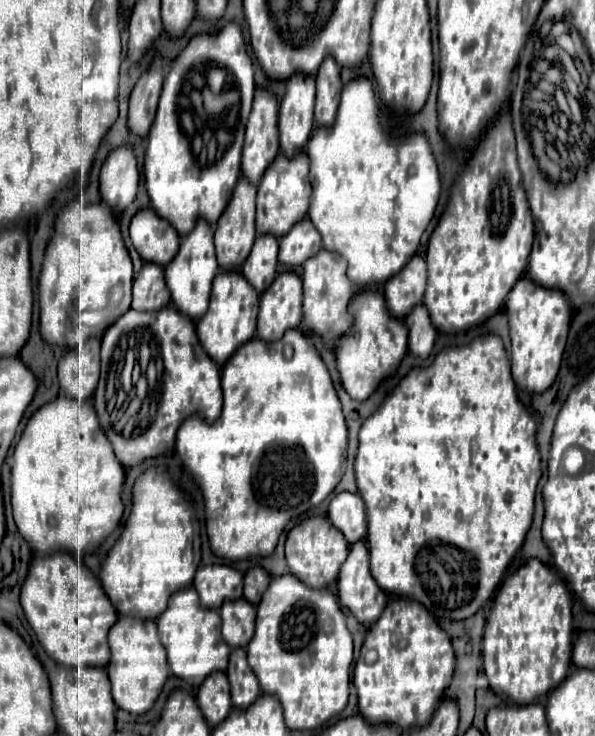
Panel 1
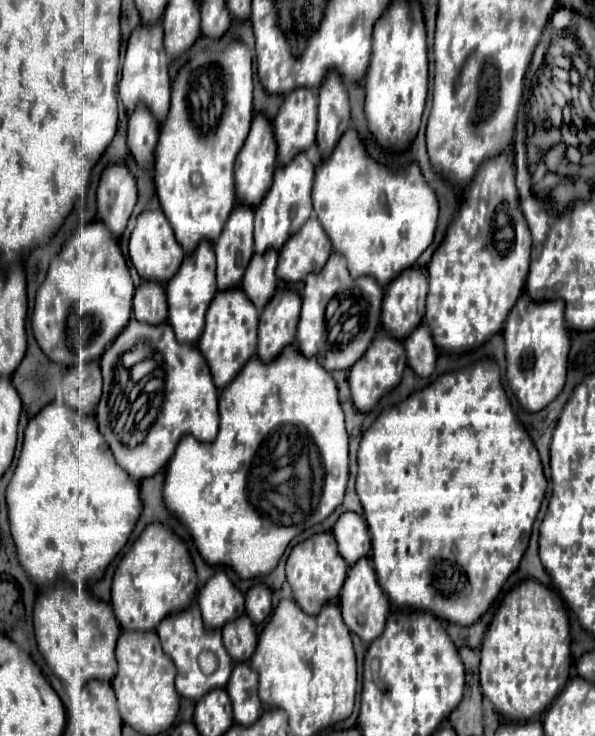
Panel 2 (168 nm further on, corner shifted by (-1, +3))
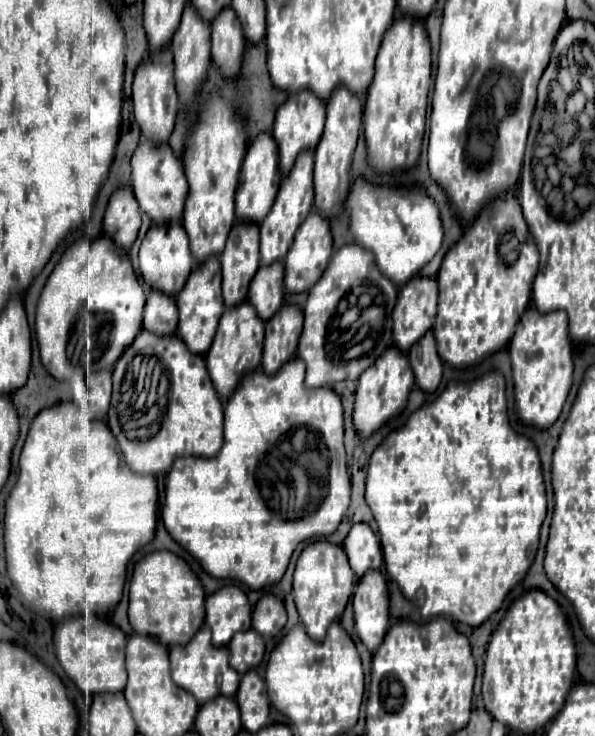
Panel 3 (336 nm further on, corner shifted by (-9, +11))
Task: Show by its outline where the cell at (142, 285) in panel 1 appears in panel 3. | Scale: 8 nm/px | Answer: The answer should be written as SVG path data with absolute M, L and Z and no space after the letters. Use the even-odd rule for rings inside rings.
M150 290L144 306L144 328L148 328L150 332L176 332L176 324L176 300L160 290Z

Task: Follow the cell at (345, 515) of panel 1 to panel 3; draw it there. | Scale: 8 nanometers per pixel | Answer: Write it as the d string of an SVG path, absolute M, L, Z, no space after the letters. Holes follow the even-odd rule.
M356 522L350 528L342 546L344 546L350 566L358 578L364 576L364 572L370 568L380 568L380 564L382 564L380 540L376 538L376 534L372 532L372 528L366 522Z

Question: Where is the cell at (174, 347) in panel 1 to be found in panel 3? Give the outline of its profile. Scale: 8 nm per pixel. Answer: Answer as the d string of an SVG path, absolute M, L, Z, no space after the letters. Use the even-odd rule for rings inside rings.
M140 330L136 340L124 350L120 360L114 364L112 372L114 392L112 404L108 410L108 426L116 436L124 460L132 472L138 474L160 474L168 472L174 458L178 456L216 456L224 440L224 408L218 392L212 388L212 380L208 376L208 368L204 364L202 354L192 354L182 338L176 334L156 336L148 330ZM136 356L154 356L154 362L144 366L142 374L132 372L132 362Z

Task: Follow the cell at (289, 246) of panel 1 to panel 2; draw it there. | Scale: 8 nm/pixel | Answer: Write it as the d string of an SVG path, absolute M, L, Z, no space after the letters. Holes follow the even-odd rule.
M310 216L306 224L294 234L288 244L278 252L276 276L284 282L300 282L312 272L320 272L332 254L332 242L320 226L316 216Z

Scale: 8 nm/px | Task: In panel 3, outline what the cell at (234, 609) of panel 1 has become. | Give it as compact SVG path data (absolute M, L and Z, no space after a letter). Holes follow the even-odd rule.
M250 628L250 630L238 632L230 640L228 650L230 650L230 666L240 674L240 672L246 672L248 668L256 668L262 662L266 646L260 634Z

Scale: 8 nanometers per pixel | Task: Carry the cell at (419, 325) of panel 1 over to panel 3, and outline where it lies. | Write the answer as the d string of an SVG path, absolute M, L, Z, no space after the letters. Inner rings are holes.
M426 332L412 348L408 358L412 360L412 370L416 376L416 384L426 390L434 392L442 378L442 360L436 350L436 338L432 332Z

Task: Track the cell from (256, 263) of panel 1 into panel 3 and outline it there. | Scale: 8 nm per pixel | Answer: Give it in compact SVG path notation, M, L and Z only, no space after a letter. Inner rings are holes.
M274 262L270 266L262 266L252 278L248 302L256 308L262 320L268 320L282 306L282 298L284 298L284 264Z

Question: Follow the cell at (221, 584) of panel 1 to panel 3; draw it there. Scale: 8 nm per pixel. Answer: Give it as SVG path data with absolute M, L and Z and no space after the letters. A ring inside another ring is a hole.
M222 586L214 594L210 594L206 598L206 624L212 630L214 646L226 646L236 632L248 630L250 628L250 614L252 614L252 606L250 606L246 594L238 586Z

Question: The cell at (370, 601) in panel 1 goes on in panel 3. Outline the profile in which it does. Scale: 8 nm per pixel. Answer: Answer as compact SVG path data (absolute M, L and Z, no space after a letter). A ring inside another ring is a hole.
M368 570L356 584L354 620L360 640L374 652L390 626L388 582L380 570Z

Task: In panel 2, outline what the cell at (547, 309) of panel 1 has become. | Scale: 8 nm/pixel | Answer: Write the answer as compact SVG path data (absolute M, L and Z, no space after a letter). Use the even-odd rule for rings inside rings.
M522 294L506 320L504 344L506 380L520 406L528 412L544 410L552 400L556 400L566 382L570 338L564 324L564 302L532 302L528 294Z

